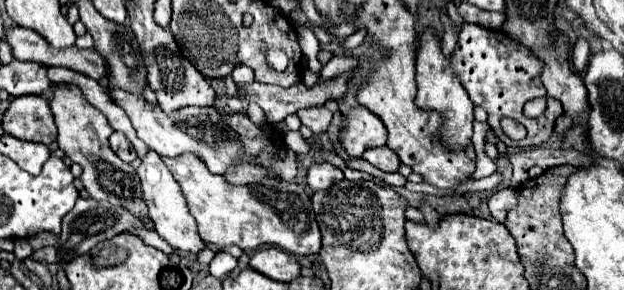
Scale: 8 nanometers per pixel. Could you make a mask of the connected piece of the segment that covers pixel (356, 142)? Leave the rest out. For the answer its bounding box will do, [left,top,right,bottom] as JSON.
[340,105,388,157]

